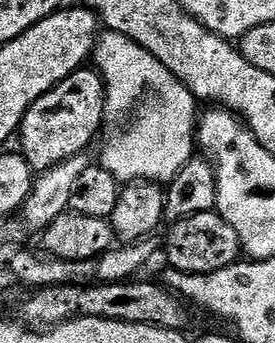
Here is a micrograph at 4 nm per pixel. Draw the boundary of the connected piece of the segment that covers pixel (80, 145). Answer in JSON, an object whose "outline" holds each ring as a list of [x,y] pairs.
{"outline":[[[84,67],[53,87],[29,111],[25,111],[17,134],[18,148],[36,174],[57,167],[65,159],[90,150],[91,140],[107,117],[107,88],[94,68]]]}

